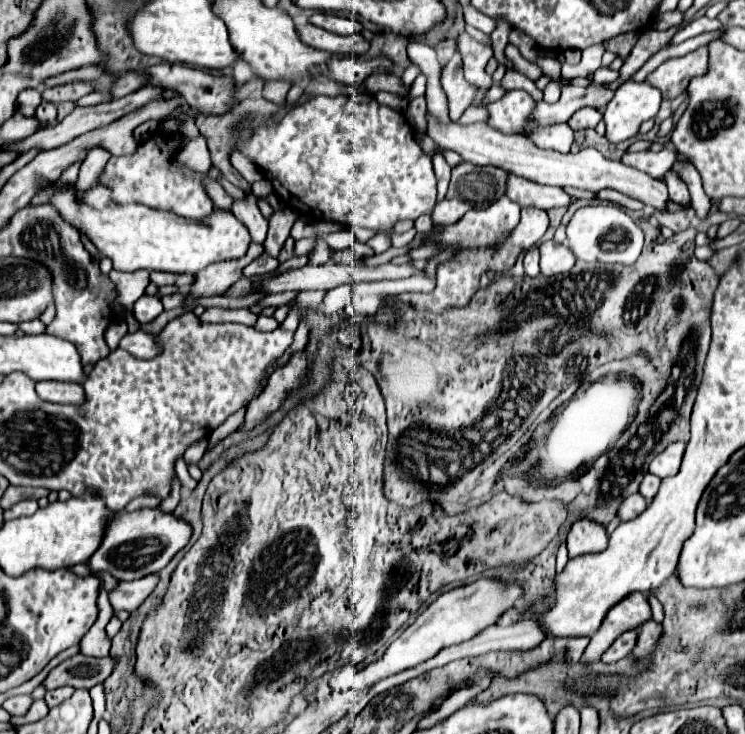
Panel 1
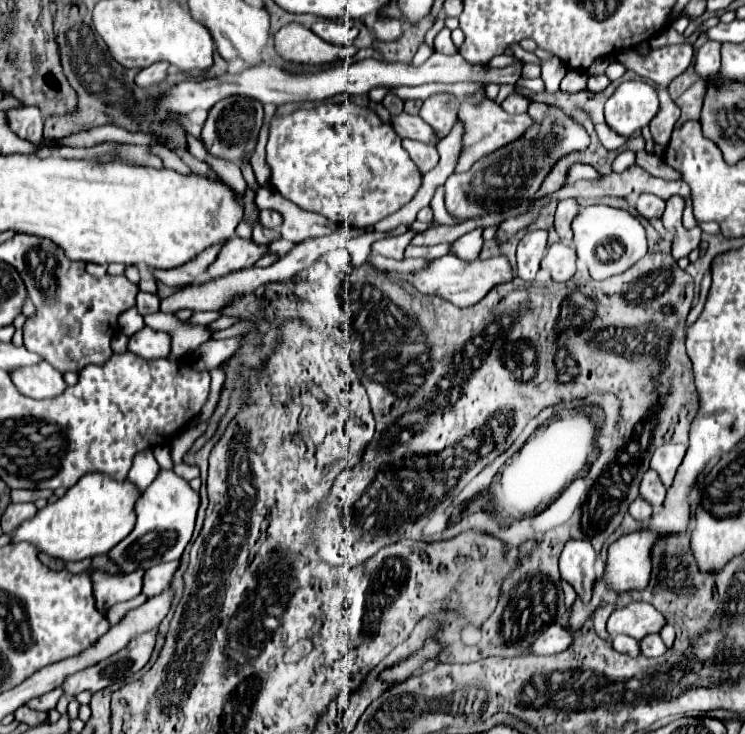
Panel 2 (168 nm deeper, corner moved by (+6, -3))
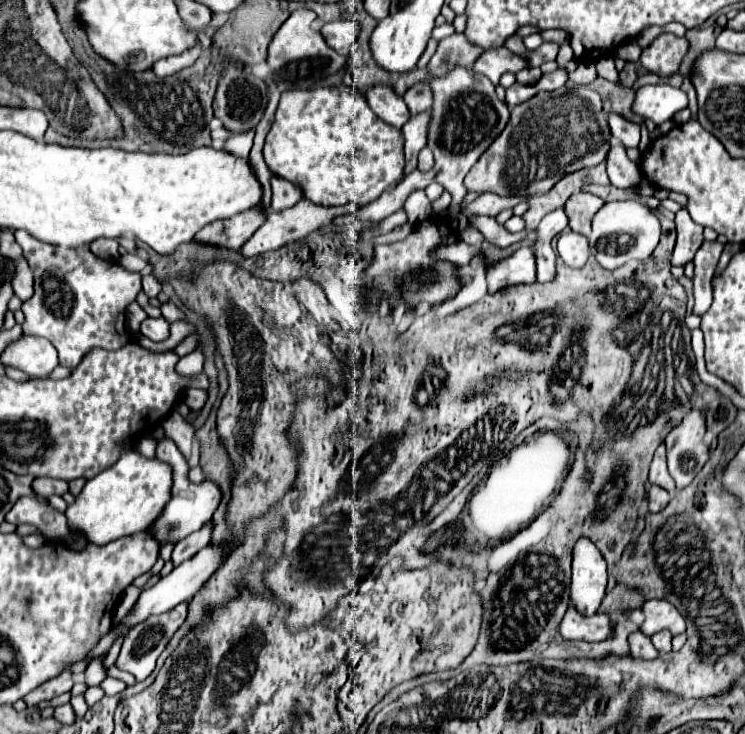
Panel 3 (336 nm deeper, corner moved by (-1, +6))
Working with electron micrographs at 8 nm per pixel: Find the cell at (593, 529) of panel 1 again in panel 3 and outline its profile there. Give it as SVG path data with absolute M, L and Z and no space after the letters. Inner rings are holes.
M580 538L572 552L570 600L584 614L594 616L606 592L606 560L592 540Z

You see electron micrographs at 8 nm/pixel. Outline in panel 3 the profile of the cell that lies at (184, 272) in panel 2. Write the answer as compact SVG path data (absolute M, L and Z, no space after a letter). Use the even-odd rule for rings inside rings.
M254 206L254 210L246 210L236 218L226 218L220 222L212 222L210 226L204 226L204 230L200 230L194 236L194 242L216 246L216 248L240 250L240 246L260 228L264 216L266 214L258 206Z

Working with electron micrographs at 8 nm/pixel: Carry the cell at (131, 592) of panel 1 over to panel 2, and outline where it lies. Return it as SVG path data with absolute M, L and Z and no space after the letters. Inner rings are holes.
M177 559L173 563L159 563L157 567L151 567L143 579L143 593L149 597L149 595L159 595L161 591L165 591L171 585L179 565L181 561Z

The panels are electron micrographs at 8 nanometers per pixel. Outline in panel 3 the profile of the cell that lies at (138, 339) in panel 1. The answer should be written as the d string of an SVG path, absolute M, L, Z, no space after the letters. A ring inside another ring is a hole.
M146 318L142 322L142 326L140 326L140 332L146 338L154 340L154 342L162 342L162 340L166 340L170 336L170 324L164 318L156 318L156 320L154 318Z

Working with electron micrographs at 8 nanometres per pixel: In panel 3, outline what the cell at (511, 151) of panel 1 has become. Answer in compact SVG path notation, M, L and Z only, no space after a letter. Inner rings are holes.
M378 84L378 86L370 88L366 94L368 94L368 104L372 106L374 114L380 116L390 126L402 128L404 122L408 122L410 110L408 110L406 102L402 100L402 96L394 94L390 84Z

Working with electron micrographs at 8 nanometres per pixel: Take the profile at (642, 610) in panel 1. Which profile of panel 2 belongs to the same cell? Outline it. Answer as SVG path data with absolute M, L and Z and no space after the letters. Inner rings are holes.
M635 601L611 613L607 621L607 631L609 635L623 633L641 641L645 635L659 633L665 627L665 623L665 617L651 603Z

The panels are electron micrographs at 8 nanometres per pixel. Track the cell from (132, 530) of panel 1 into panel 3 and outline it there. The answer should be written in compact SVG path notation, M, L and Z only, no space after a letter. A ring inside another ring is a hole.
M166 438L162 442L158 442L158 450L156 450L156 458L160 462L168 462L170 468L172 468L172 498L168 500L168 504L164 506L164 510L160 512L160 516L156 518L156 522L148 528L148 532L152 534L152 538L160 544L160 546L166 546L166 544L178 544L182 538L190 536L192 532L200 530L214 514L214 510L218 508L218 502L220 502L220 490L214 482L210 480L204 480L202 484L194 484L190 478L188 478L188 462L184 460L184 456L180 454L180 450L176 448L176 444Z

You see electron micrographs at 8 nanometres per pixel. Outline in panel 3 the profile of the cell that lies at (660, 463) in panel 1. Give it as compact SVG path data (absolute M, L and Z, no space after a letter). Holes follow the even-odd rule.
M692 410L666 436L668 470L678 488L686 488L708 460L708 446L702 442L706 432L704 412Z

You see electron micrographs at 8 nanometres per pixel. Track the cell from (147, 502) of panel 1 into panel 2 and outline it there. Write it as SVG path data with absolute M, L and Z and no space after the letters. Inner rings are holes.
M139 451L133 459L133 467L129 471L129 481L135 483L141 491L145 491L159 473L159 465L153 457L153 451Z

